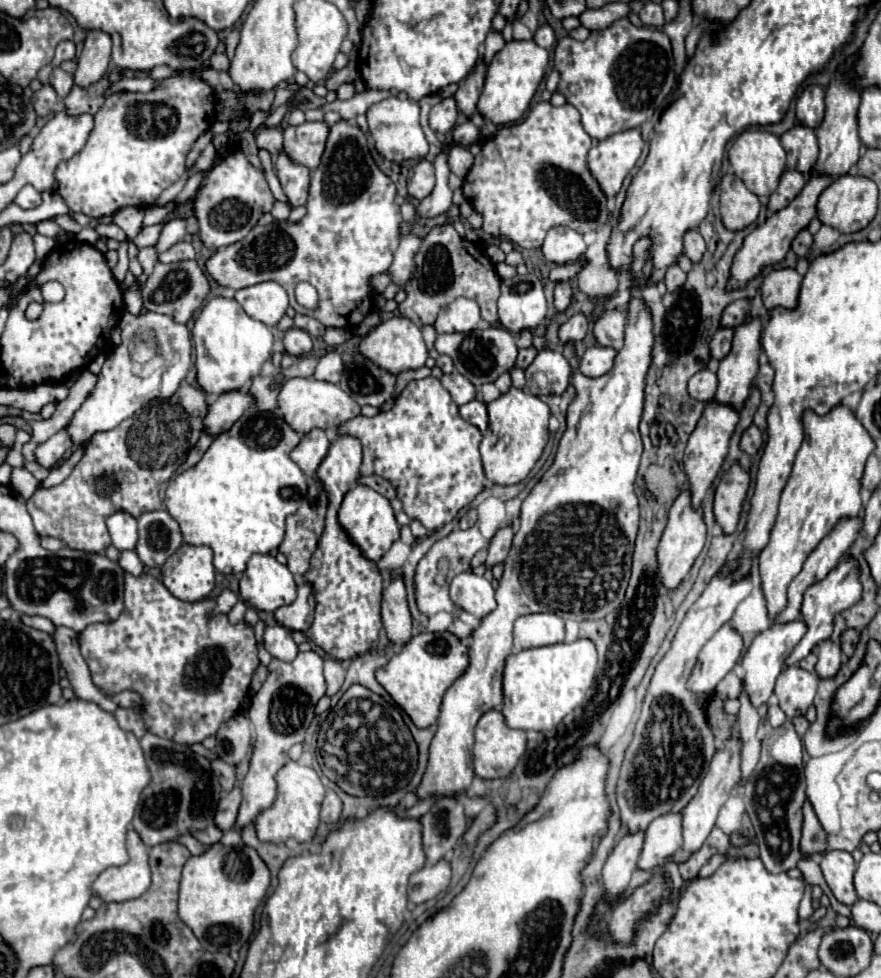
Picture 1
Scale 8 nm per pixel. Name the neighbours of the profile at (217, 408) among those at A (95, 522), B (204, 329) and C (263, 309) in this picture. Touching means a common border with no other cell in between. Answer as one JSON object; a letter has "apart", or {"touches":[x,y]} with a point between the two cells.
{"A":{"touches":[203,418]},"B":{"touches":[233,390]},"C":"apart"}

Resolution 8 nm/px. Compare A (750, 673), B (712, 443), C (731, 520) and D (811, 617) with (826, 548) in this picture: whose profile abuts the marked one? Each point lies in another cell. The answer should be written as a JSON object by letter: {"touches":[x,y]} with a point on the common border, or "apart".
{"A":{"touches":[786,621]},"B":"apart","C":"apart","D":{"touches":[816,581]}}

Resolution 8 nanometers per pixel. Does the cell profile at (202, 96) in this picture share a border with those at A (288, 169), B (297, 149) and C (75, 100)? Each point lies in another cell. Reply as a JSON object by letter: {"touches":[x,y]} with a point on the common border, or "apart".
{"A":"apart","B":"apart","C":{"touches":[100,107]}}

